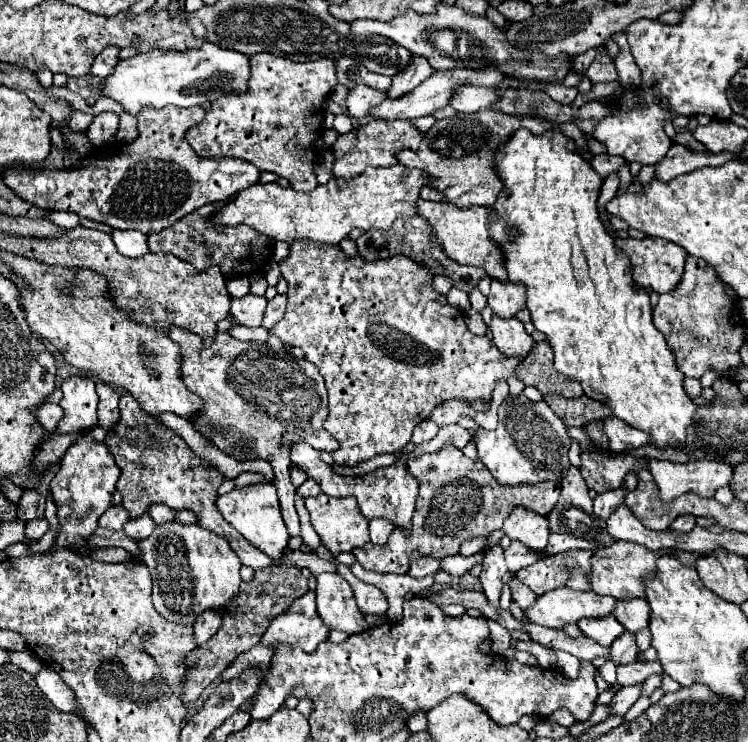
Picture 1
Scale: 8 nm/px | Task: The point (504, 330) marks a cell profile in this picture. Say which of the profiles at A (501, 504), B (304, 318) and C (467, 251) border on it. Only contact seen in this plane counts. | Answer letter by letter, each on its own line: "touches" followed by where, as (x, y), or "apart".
A: apart
B: touches (503, 352)
C: apart

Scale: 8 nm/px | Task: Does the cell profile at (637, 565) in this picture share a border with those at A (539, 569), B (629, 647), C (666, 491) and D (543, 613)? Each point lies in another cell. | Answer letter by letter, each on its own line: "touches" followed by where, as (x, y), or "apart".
A: touches (589, 570)
B: apart
C: apart
D: touches (603, 594)

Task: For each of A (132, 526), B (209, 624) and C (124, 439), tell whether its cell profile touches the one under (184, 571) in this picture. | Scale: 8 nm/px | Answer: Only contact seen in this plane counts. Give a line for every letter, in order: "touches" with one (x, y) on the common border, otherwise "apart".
A: touches (148, 535)
B: touches (207, 610)
C: touches (225, 537)

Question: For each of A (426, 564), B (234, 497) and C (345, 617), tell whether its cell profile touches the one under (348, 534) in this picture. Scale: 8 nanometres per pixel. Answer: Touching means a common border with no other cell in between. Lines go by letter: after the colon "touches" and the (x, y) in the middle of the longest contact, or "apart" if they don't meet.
A: apart
B: apart
C: apart

